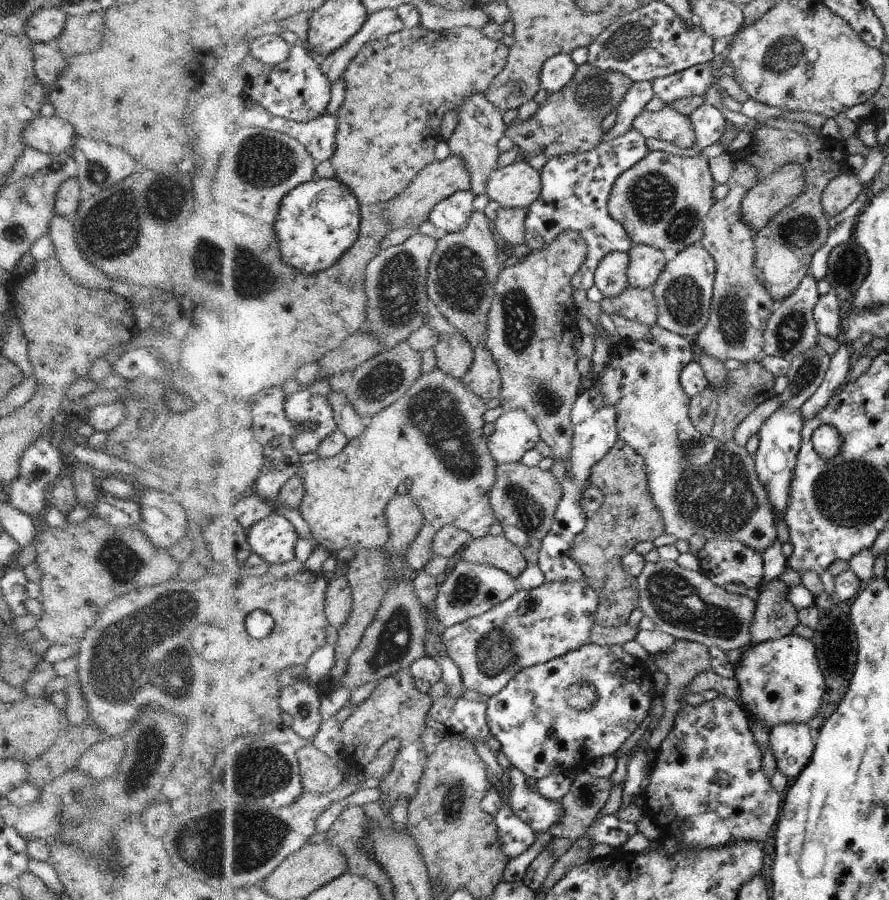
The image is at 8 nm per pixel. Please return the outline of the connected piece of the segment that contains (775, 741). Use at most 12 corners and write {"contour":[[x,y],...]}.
{"contour":[[807,724],[769,730],[777,768],[791,783],[815,754]]}

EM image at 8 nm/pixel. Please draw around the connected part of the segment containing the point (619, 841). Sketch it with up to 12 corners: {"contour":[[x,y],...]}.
{"contour":[[614,814],[596,817],[585,836],[621,848],[639,830]]}

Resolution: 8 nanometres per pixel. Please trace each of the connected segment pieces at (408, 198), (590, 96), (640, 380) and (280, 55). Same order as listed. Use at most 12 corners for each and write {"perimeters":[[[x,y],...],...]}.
{"perimeters":[[[462,156],[427,166],[386,203],[392,230],[418,232],[437,204],[471,188]],[[584,63],[504,134],[532,156],[592,150],[632,86]],[[651,327],[596,377],[664,532],[764,554],[755,456],[704,436],[689,338]],[[280,34],[255,39],[250,61],[271,66],[290,58],[294,45]]]}

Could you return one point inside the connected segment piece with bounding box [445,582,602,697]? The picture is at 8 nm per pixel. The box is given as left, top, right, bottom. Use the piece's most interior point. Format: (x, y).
(533, 626)

